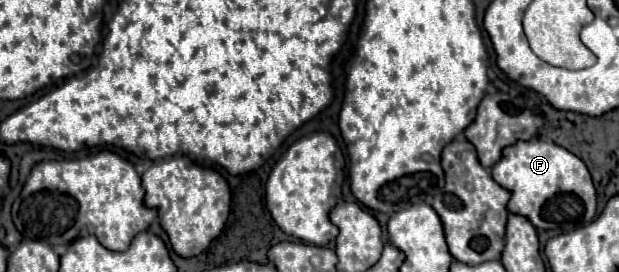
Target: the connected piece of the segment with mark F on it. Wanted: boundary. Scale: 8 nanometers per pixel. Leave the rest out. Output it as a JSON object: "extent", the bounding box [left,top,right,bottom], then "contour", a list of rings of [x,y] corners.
{"extent":[491,141,597,233],"contour":[[[521,141],[505,147],[503,157],[491,169],[493,179],[511,191],[509,211],[525,215],[539,233],[569,233],[595,219],[597,195],[585,163],[551,141]]]}

